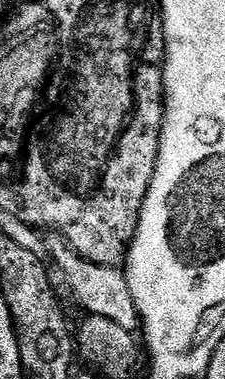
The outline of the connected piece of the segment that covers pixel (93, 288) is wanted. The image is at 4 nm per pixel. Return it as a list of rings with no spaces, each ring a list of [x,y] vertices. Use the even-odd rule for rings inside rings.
[[[48,236],[46,242],[54,268],[65,271],[69,284],[73,287],[75,301],[84,309],[84,314],[101,315],[101,319],[110,319],[112,323],[118,323],[120,327],[132,331],[140,328],[139,312],[133,303],[133,295],[129,295],[129,285],[122,268],[89,263],[89,259],[85,259],[76,249],[72,249],[62,236]]]

